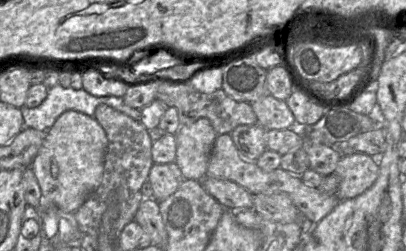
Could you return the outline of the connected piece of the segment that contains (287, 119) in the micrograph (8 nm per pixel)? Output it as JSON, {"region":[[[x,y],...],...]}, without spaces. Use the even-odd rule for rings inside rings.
{"region":[[[268,94],[250,104],[258,124],[267,130],[280,130],[296,126],[295,118],[286,101],[278,100]]]}

